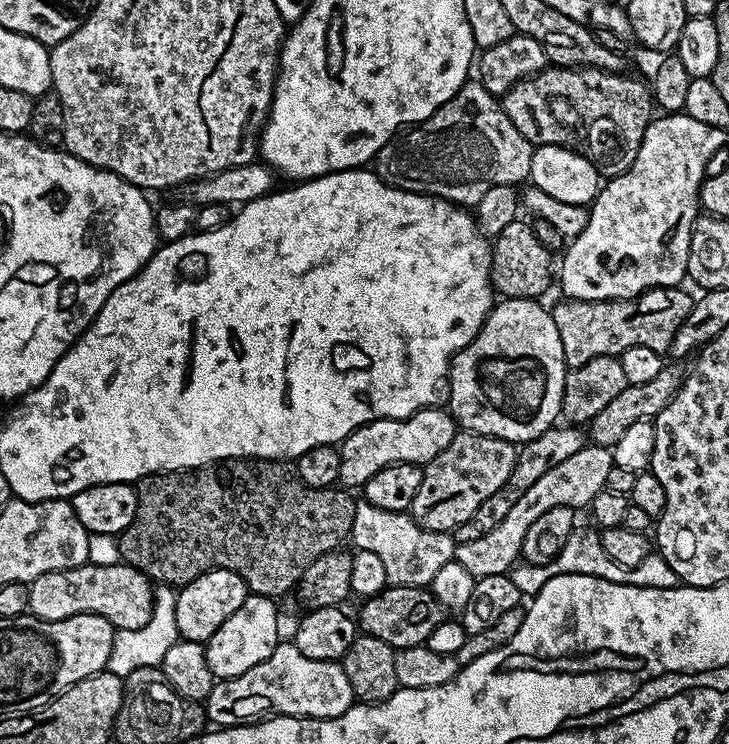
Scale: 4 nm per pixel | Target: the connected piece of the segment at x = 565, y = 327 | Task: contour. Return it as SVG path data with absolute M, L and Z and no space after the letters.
M683 287L650 288L629 300L569 300L551 305L554 326L562 337L562 354L568 368L577 368L590 358L619 357L630 346L650 346L650 350L664 354L672 344L678 326L690 314L693 297L683 292Z

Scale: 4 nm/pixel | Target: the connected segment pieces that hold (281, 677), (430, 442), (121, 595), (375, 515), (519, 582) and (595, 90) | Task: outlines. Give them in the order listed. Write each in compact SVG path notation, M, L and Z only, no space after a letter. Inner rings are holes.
M281 642L258 666L246 670L246 674L238 674L229 680L216 680L212 685L206 701L208 716L213 725L220 728L238 728L242 724L260 724L271 720L273 716L302 716L309 720L329 720L346 714L354 703L350 678L346 678L343 663L335 660L315 660L306 658L302 650L298 650L295 642Z
M443 407L420 408L404 420L372 420L363 424L338 445L342 458L340 484L360 490L366 481L378 474L378 470L391 464L428 464L438 454L442 454L446 446L450 446L457 431L458 425L452 419L451 411Z
M83 564L77 568L42 574L28 584L28 612L39 620L61 620L78 614L98 614L121 632L138 630L152 617L154 584L129 564Z
M367 502L357 503L354 510L354 522L350 533L351 543L356 543L359 550L370 550L382 558L382 566L386 566L386 578L389 585L401 588L422 588L431 585L434 574L438 574L441 566L454 559L457 543L452 532L435 532L426 530L408 512L394 510L378 510L378 506Z
M577 526L570 534L570 538L566 538L566 546L562 546L562 550L550 562L545 564L517 563L510 572L514 586L518 586L518 590L525 597L531 598L538 594L538 590L542 590L542 586L546 586L546 582L550 582L550 578L562 574L586 574L594 578L602 578L606 582L633 584L639 588L677 587L678 581L674 570L670 570L670 566L659 554L649 554L646 558L642 558L642 562L638 562L638 566L629 568L618 566L618 562L613 562L606 554L606 550L602 550L600 532L591 531L587 532L584 526Z
M545 67L544 71L520 80L504 93L502 103L510 122L533 146L561 144L564 148L580 151L599 170L601 177L621 176L634 162L644 141L649 122L654 118L652 89L647 83L624 76L620 72L607 72L605 68Z

